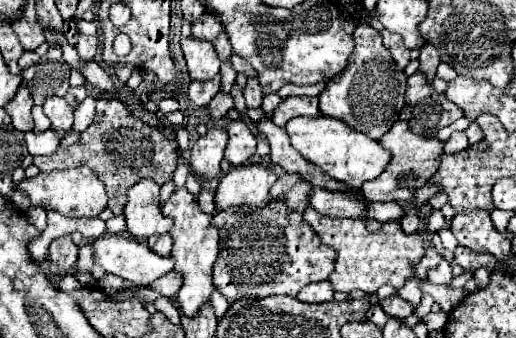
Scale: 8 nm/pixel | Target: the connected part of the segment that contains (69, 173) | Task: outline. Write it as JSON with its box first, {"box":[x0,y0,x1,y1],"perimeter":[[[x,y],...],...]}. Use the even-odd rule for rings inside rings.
{"box":[18,166,108,218],"perimeter":[[[74,166],[68,170],[56,170],[56,172],[40,172],[34,178],[22,180],[18,188],[30,196],[32,204],[42,206],[48,202],[60,214],[70,216],[70,218],[98,216],[108,206],[108,194],[104,190],[104,184],[88,166]]]}

